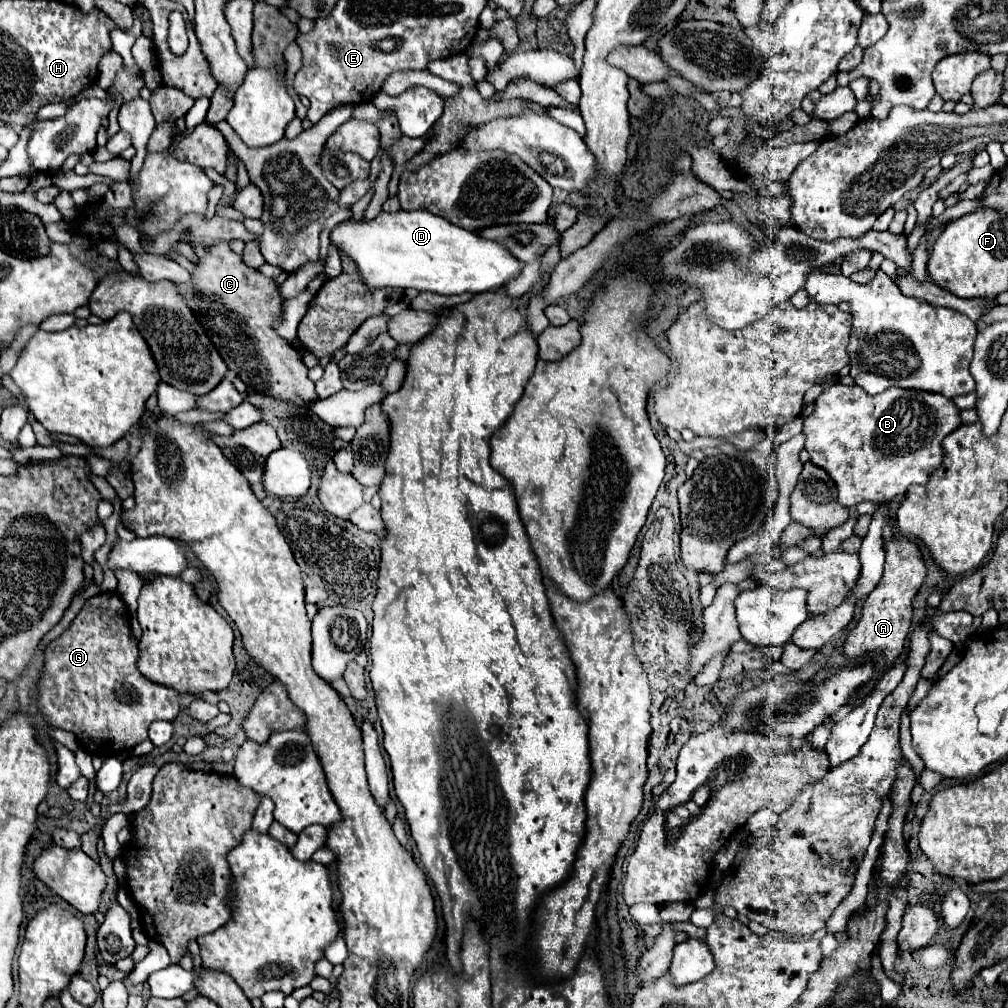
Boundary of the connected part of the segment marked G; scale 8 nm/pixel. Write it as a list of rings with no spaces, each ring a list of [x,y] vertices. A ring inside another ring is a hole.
[[[103,592],[89,600],[75,616],[71,626],[55,638],[45,650],[43,672],[37,682],[37,708],[41,716],[49,722],[49,726],[69,730],[77,736],[83,750],[95,756],[117,756],[119,752],[129,752],[139,742],[147,740],[147,730],[155,720],[169,720],[173,722],[179,714],[177,692],[167,686],[159,686],[147,680],[137,670],[137,640],[133,638],[129,626],[129,612],[125,602],[115,592]]]

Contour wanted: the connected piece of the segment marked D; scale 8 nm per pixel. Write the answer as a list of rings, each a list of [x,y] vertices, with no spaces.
[[[399,210],[393,214],[379,212],[373,220],[347,220],[337,224],[331,230],[331,244],[343,252],[349,260],[355,262],[363,284],[369,290],[377,288],[415,288],[419,292],[437,292],[437,294],[479,294],[487,290],[497,290],[509,284],[513,278],[521,274],[521,264],[513,258],[503,244],[495,244],[491,240],[481,238],[475,232],[463,230],[445,218],[439,218],[427,210]]]

